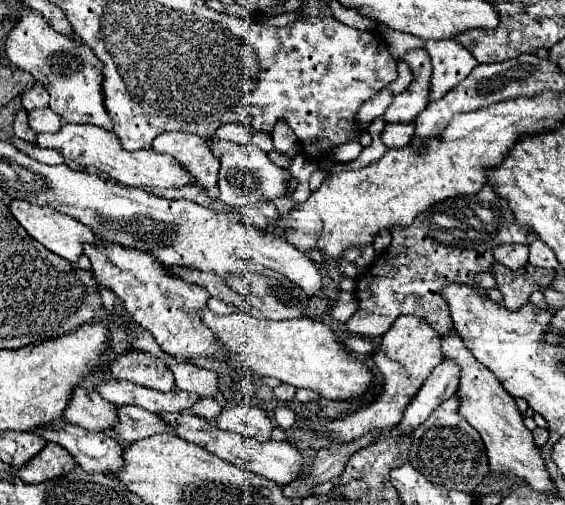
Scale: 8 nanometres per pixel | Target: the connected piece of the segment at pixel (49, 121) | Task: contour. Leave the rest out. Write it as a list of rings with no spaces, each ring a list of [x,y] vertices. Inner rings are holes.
[[[50,108],[46,110],[30,110],[28,112],[28,124],[36,134],[54,134],[62,128],[62,118],[54,114]]]

